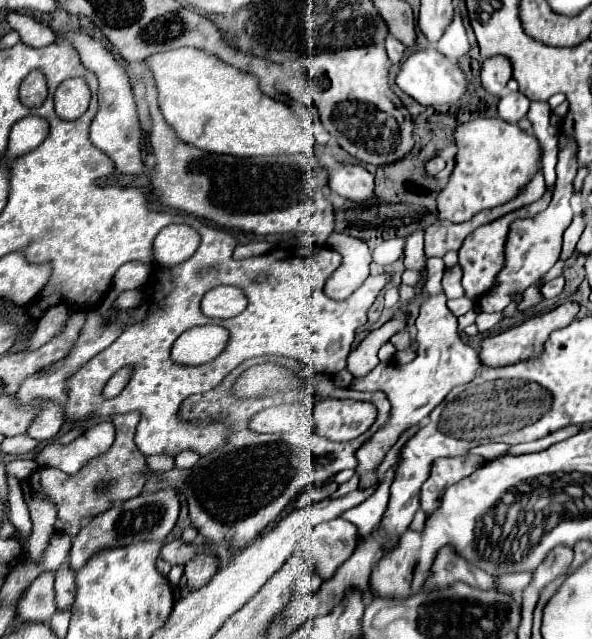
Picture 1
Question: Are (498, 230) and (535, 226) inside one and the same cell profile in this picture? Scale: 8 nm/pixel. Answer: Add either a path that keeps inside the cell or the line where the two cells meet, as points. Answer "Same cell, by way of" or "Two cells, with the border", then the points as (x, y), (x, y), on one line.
Two cells, with the border (501, 270), (505, 265), (505, 246), (511, 224), (518, 219), (535, 217), (538, 213), (545, 211), (551, 203), (552, 191)

